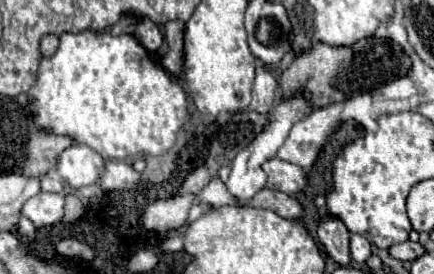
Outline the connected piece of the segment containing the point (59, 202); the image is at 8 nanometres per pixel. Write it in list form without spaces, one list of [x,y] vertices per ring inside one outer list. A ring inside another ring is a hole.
[[[39,193],[23,205],[21,215],[29,217],[37,227],[61,223],[63,215],[65,215],[65,195],[61,195],[61,193]]]

